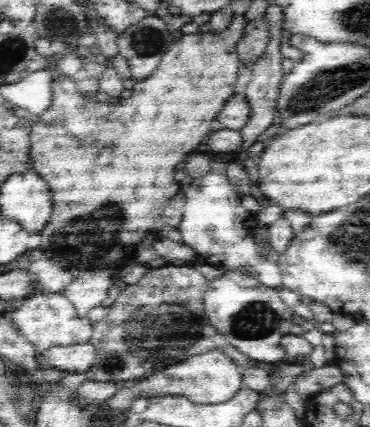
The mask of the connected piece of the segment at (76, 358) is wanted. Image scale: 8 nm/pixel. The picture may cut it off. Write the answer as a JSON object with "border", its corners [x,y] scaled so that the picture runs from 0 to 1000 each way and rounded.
{"border":[[[243,799],[176,813],[143,813],[127,822],[127,843],[138,859],[176,864],[186,876],[230,876],[257,855],[262,815]]]}

